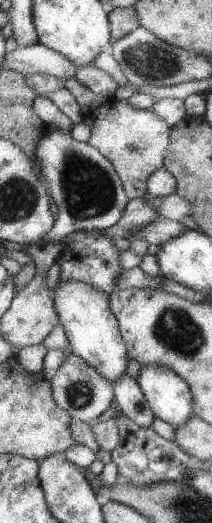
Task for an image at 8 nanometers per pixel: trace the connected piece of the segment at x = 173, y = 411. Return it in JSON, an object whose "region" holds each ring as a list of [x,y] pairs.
{"region":[[[148,366],[136,376],[154,414],[171,425],[184,426],[196,416],[192,387],[170,366]]]}

